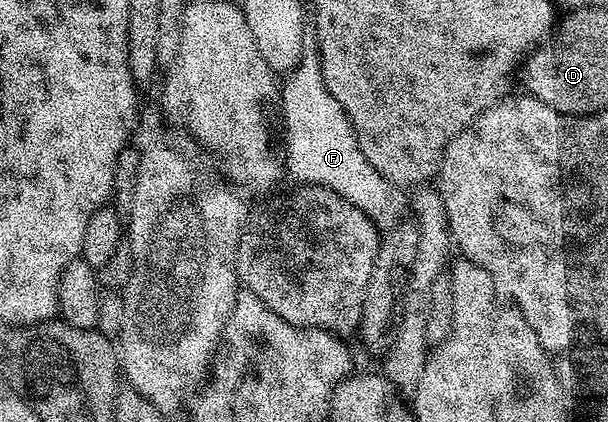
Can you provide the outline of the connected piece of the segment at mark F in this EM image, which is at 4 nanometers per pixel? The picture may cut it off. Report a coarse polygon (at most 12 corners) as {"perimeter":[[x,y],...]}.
{"perimeter":[[318,29],[280,90],[284,166],[379,216],[391,183],[328,92]]}

